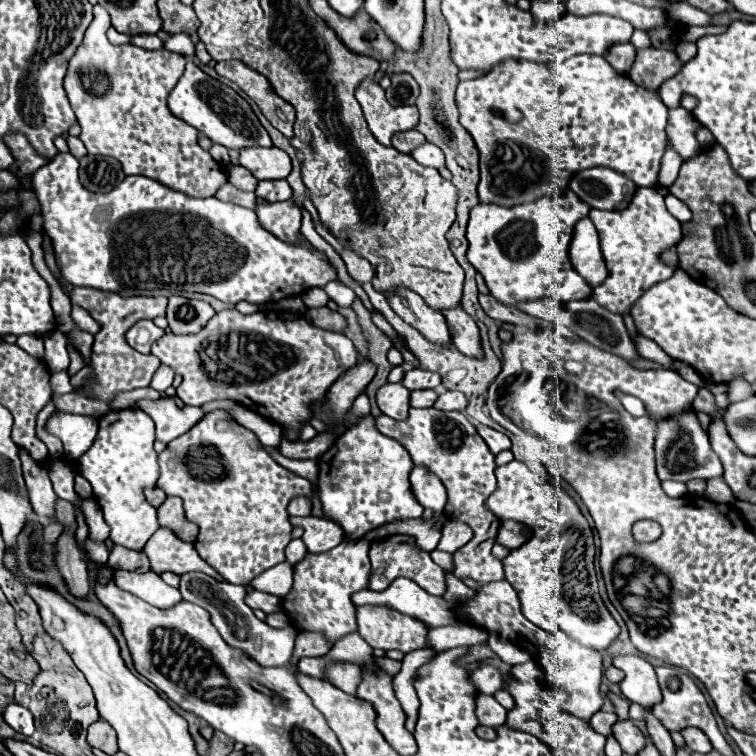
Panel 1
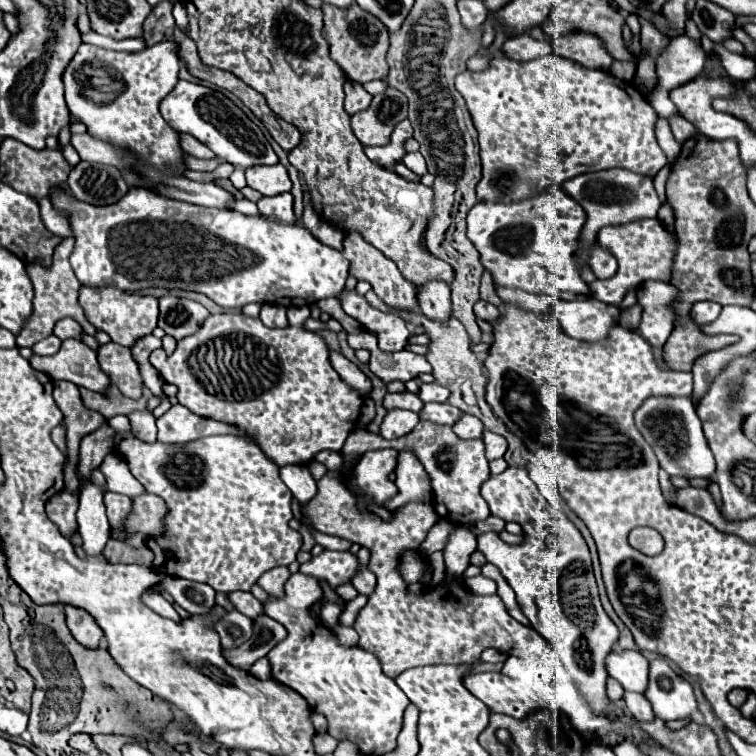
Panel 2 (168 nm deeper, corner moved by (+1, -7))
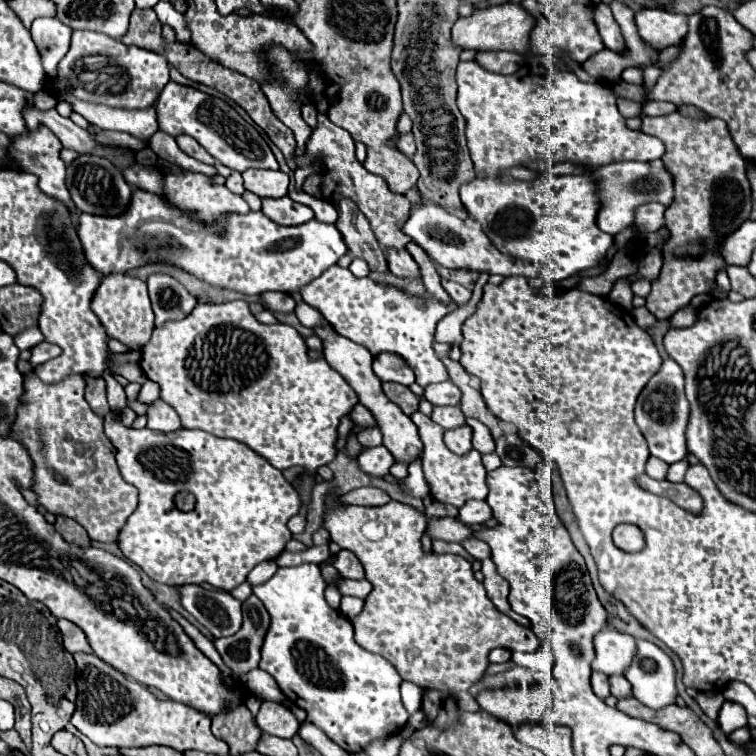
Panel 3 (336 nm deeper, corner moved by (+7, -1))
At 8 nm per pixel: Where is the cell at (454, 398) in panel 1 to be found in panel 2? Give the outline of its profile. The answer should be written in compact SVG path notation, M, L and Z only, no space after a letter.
M464 413L462 419L452 427L454 433L460 437L460 439L482 439L482 433L484 433L484 425L480 419Z

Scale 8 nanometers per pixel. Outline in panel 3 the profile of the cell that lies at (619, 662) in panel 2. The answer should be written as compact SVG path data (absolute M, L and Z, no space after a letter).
M604 627L594 637L594 647L596 659L592 661L592 669L604 675L624 675L624 669L632 665L632 657L636 655L636 639L610 627Z

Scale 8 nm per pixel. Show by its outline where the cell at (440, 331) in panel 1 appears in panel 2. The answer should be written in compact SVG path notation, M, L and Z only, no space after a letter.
M348 231L344 235L344 249L342 253L350 259L350 273L356 279L364 279L372 285L372 289L376 291L376 295L390 307L394 309L410 309L410 311L418 311L418 301L416 301L416 291L414 285L410 281L406 281L402 277L402 273L398 271L396 263L390 261L382 251L378 251L376 247L372 247L358 231Z

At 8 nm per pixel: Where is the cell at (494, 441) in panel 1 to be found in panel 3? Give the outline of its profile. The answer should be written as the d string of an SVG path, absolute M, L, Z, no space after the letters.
M466 419L466 423L474 431L474 435L472 435L472 447L476 451L480 451L482 455L484 453L494 453L494 437L490 435L490 429L484 423L476 421L476 419Z

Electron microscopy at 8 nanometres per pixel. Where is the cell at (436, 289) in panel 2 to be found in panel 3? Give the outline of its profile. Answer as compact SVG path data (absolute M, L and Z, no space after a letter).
M386 249L388 255L388 265L390 265L390 271L396 275L396 277L402 277L402 279L422 279L422 273L420 273L420 267L418 263L412 259L412 255L406 251L406 249Z

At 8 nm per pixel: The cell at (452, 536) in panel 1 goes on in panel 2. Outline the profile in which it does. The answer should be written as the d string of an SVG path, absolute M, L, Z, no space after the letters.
M328 471L318 481L318 495L308 503L306 515L310 515L314 529L358 543L372 553L370 571L376 575L378 585L354 623L354 629L360 635L358 645L374 653L380 659L384 673L392 679L396 679L402 671L420 665L450 663L476 667L480 663L480 653L488 647L498 649L509 657L524 659L524 673L510 679L524 683L528 695L536 697L536 711L548 709L554 715L548 725L552 747L556 747L557 742L557 746L560 745L561 734L566 739L570 737L573 727L567 716L569 709L587 709L587 713L594 711L588 707L586 699L578 695L572 673L566 673L564 661L542 635L512 619L498 595L474 595L464 585L464 571L470 565L470 555L476 551L476 535L466 527L458 527L446 545L448 579L438 587L412 595L408 583L398 571L398 565L408 549L416 551L420 547L430 527L440 519L438 513L430 503L406 503L392 513L390 521L382 521L378 515L358 509L354 493L350 493L346 483L342 483L340 475L340 471Z

